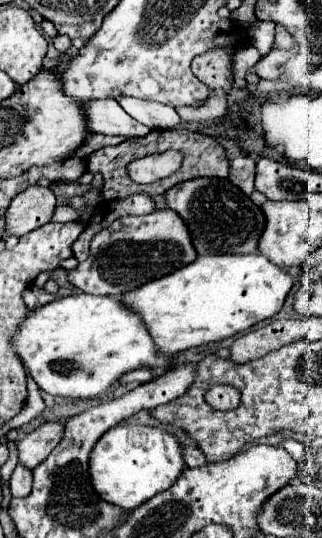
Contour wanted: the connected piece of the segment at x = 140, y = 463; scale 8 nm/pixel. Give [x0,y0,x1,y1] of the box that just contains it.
[89,424,185,510]

